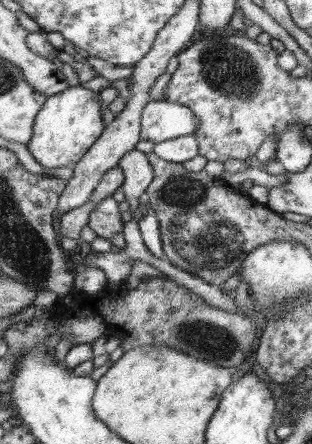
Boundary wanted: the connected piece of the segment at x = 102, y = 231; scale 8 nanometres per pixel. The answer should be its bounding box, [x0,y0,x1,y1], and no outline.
[87,196,127,238]

